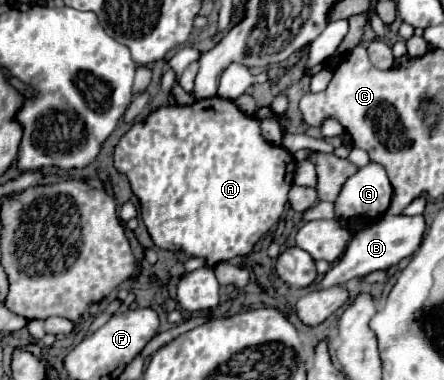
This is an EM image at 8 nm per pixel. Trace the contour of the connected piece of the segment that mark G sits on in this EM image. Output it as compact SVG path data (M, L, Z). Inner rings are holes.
M371 164L371 168L361 168L359 174L345 182L339 198L335 200L337 220L341 224L347 224L351 218L375 222L385 214L391 194L393 188L383 166Z

